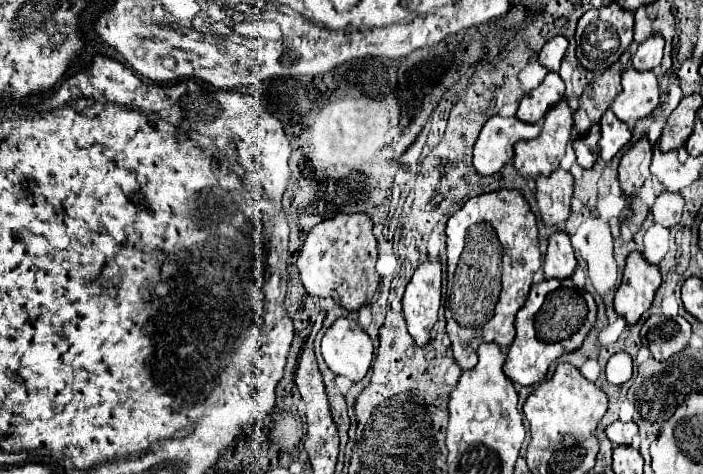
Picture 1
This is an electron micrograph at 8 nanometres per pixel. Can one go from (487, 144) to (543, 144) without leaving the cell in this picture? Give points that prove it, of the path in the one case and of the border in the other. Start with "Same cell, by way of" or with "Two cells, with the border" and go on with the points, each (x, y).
Two cells, with the border (512, 162), (514, 158), (515, 144), (520, 141), (534, 140), (541, 133), (541, 122)

